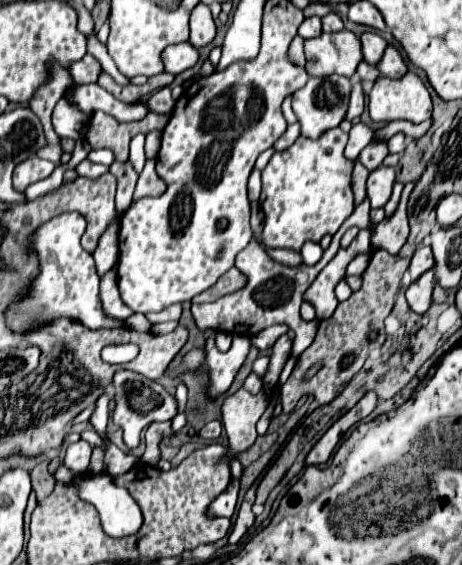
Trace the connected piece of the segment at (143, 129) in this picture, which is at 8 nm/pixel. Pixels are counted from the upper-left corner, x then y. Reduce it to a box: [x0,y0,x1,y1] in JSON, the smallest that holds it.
[87,112,169,160]

